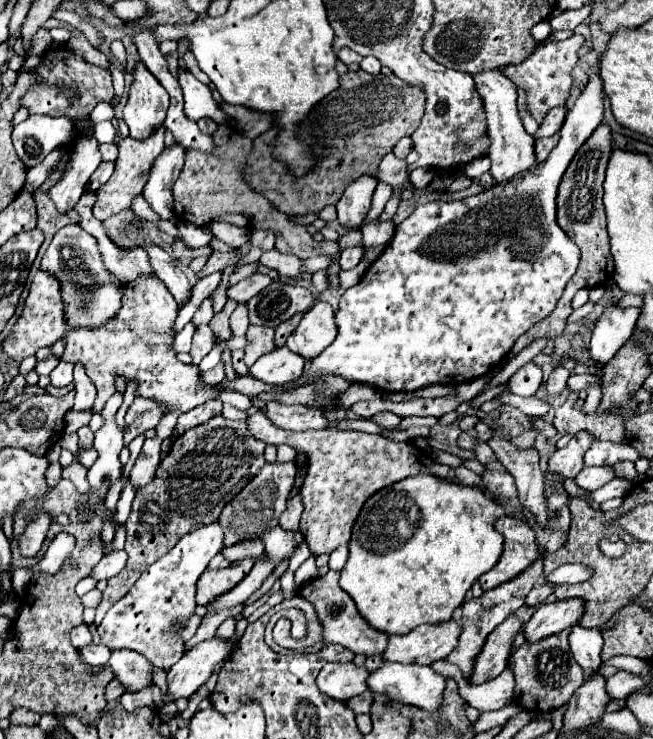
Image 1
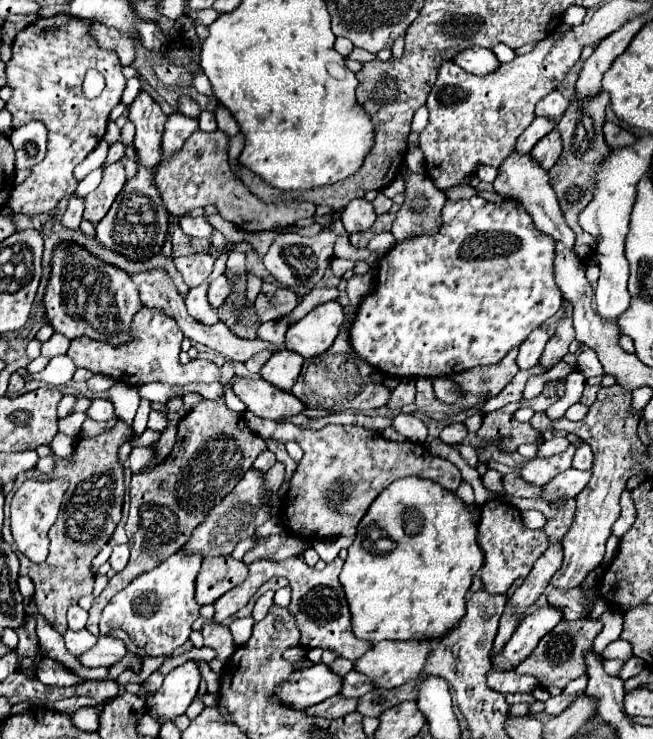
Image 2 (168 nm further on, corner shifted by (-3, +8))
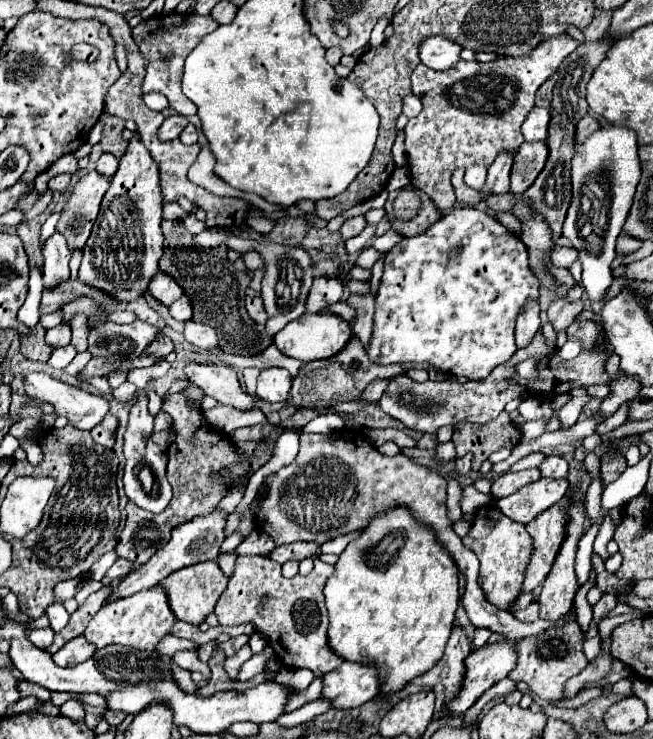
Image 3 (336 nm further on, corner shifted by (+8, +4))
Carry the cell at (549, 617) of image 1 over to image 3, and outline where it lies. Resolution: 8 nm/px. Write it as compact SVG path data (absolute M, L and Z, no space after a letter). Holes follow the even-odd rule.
M504 638L500 642L472 650L464 662L468 666L468 674L464 678L464 692L460 692L460 696L456 696L456 702L452 700L448 708L456 714L466 712L482 692L504 680L516 668L516 648L518 644L512 644L512 640Z

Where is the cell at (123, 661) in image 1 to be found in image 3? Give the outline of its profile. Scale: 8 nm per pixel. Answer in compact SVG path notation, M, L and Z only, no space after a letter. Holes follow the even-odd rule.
M78 636L78 638L72 638L70 642L66 642L52 658L58 666L76 666L76 664L88 660L94 652L96 652L94 644L90 644L84 636Z

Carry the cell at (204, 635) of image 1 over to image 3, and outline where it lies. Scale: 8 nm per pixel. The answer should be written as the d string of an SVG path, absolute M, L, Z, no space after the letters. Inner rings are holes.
M238 556L236 570L228 582L226 592L222 592L218 598L214 614L222 626L244 622L256 624L256 630L268 636L268 642L282 664L308 668L314 674L326 674L344 662L344 658L328 648L328 610L324 606L322 588L332 572L334 566L316 558L314 570L308 576L296 574L294 578L284 578L280 564L272 562L270 558ZM262 596L268 596L266 606L260 606Z

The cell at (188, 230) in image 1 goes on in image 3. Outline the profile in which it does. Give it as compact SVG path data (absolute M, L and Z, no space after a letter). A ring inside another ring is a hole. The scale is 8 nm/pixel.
M186 320L184 322L184 338L198 346L198 348L214 348L218 346L218 338L216 338L216 332L210 328L210 326L204 326L204 324L196 324L194 320Z

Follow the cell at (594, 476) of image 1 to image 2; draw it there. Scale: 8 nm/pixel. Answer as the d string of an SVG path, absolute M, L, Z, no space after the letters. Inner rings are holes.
M569 468L567 472L561 472L559 476L553 476L541 490L539 498L545 500L545 502L559 502L565 498L575 498L587 484L587 480L591 478L591 472L589 470L575 470L575 468Z

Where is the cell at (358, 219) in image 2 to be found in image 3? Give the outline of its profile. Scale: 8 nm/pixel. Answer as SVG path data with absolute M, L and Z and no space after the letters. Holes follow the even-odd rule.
M354 216L354 218L348 218L348 220L340 226L340 236L342 236L344 240L348 240L348 238L352 238L352 236L360 234L360 232L364 230L364 226L366 226L364 216Z

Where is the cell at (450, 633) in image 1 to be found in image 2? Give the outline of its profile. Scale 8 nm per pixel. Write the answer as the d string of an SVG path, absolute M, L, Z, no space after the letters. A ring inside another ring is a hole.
M407 640L407 642L379 642L375 646L369 648L367 654L363 654L353 670L365 674L373 688L385 688L385 690L391 690L391 688L399 688L403 686L405 682L409 680L415 680L419 676L419 672L423 670L425 666L425 660L427 656L431 654L433 650L433 642L429 640Z

